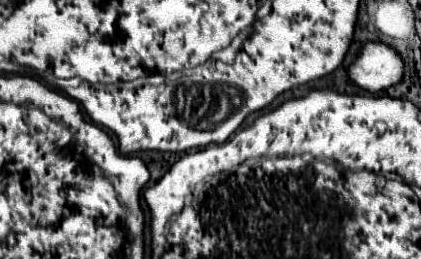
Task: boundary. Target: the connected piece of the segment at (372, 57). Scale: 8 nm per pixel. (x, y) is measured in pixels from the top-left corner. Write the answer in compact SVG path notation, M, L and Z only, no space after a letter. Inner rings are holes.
M366 42L354 58L348 70L348 78L362 90L382 92L400 84L404 72L404 60L394 46L382 42Z

